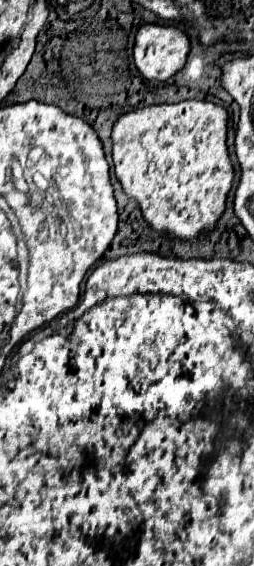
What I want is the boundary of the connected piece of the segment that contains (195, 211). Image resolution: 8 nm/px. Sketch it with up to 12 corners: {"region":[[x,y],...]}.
{"region":[[209,100],[119,114],[113,168],[159,236],[215,230],[233,188]]}

